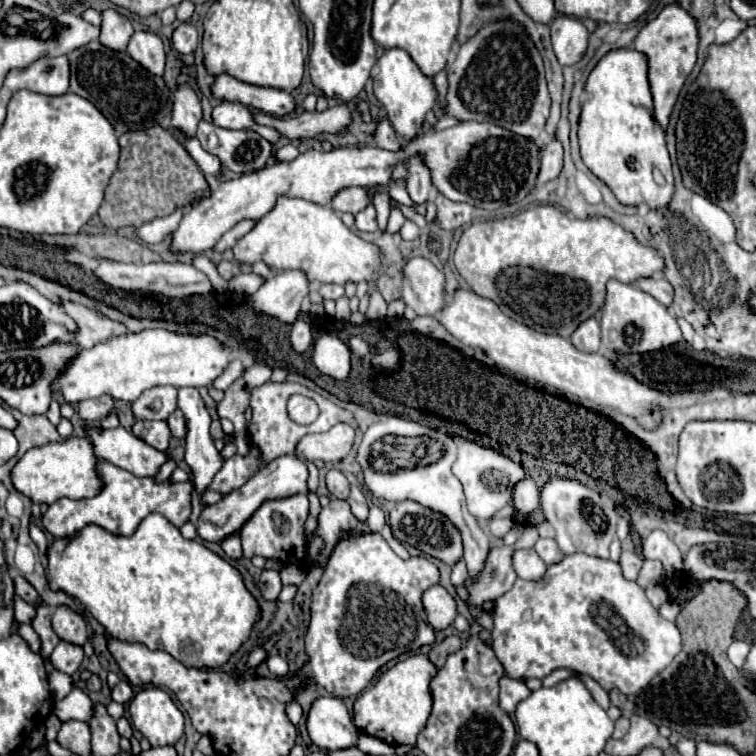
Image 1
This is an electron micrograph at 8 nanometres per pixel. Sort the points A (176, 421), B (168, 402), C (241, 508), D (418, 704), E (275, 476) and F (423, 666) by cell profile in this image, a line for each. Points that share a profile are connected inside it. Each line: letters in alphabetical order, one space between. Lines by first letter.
A
B
C E
D F

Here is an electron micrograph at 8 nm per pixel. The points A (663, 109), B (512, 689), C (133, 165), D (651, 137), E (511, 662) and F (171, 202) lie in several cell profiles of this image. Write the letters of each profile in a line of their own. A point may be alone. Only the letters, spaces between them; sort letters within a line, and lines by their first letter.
A
B
C F
D
E

